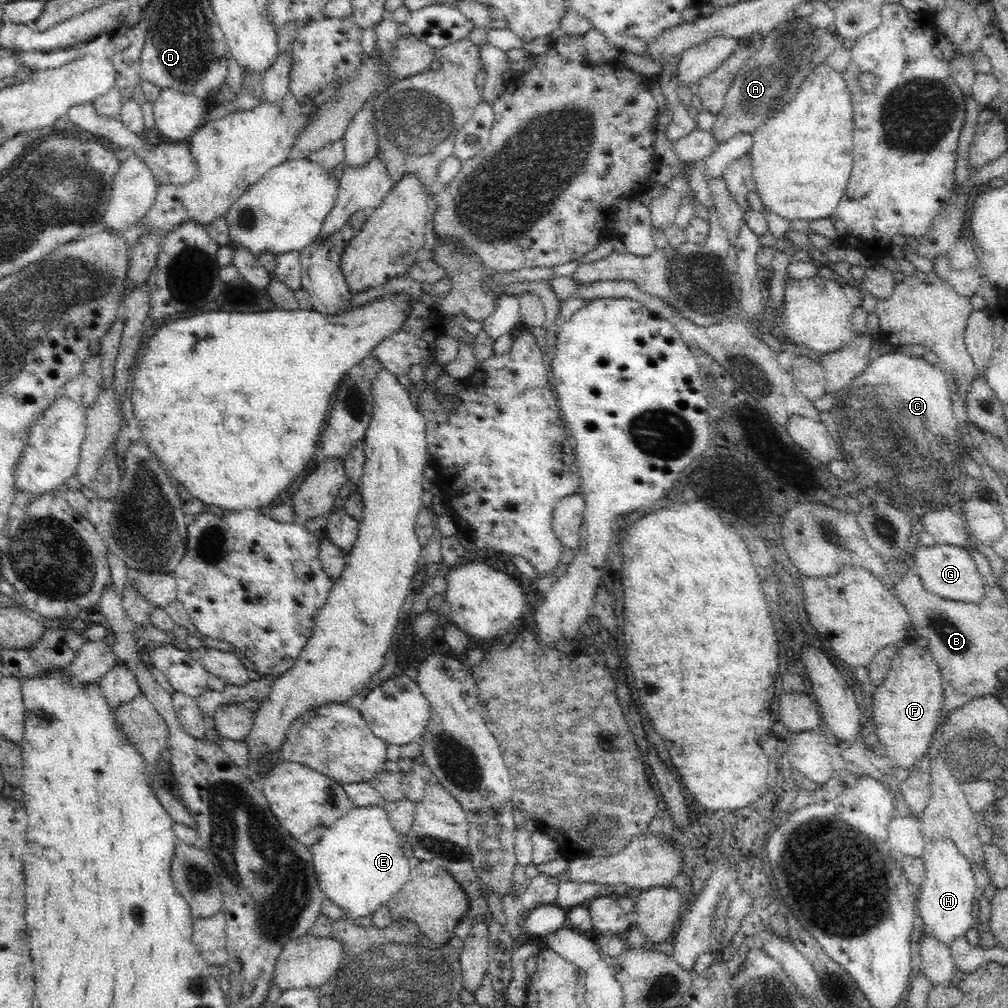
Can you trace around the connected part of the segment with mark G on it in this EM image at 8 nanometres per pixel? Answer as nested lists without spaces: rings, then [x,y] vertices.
[[[937,543],[931,547],[920,546],[916,550],[915,566],[924,589],[942,599],[980,603],[985,596],[986,587],[976,569],[972,555],[966,548]]]

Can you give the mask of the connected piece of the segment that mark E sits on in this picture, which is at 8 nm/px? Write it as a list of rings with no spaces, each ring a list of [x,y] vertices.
[[[378,804],[354,806],[342,818],[326,828],[318,842],[308,847],[312,851],[314,870],[324,895],[342,908],[344,917],[354,920],[361,916],[371,916],[381,904],[387,903],[392,895],[408,882],[410,865],[400,847],[401,841],[401,835],[390,825],[386,809]]]

